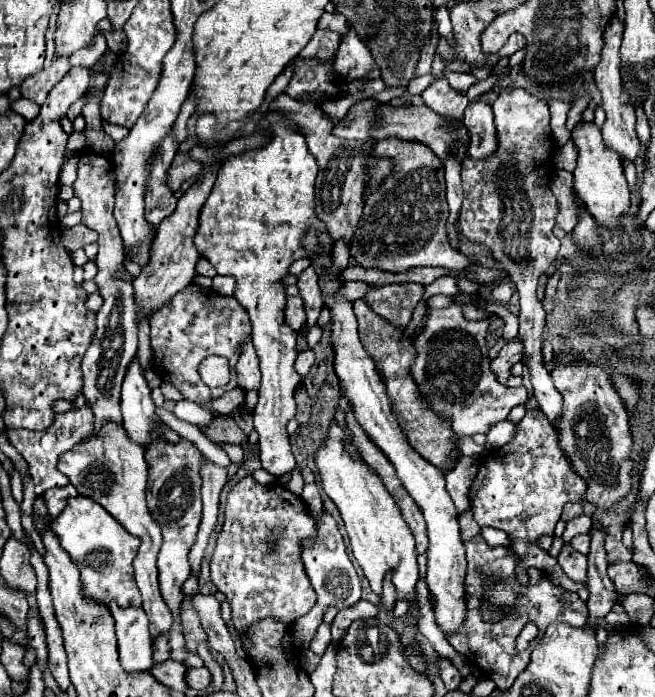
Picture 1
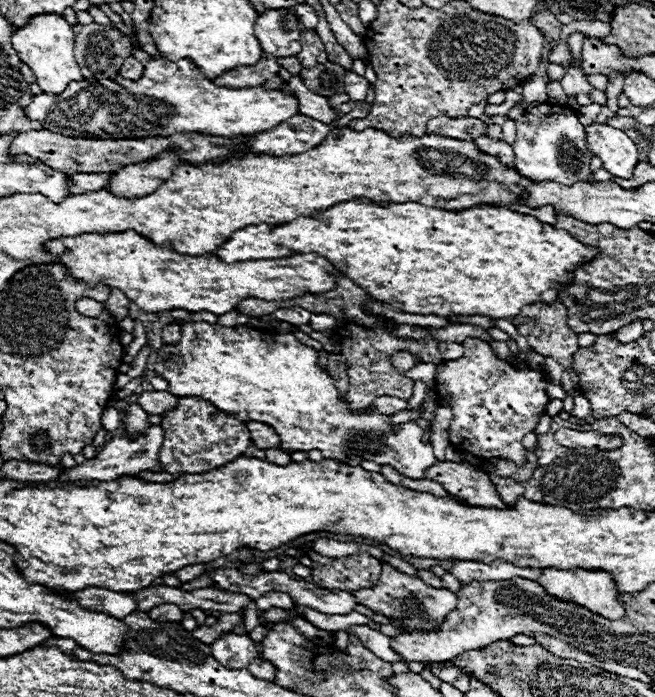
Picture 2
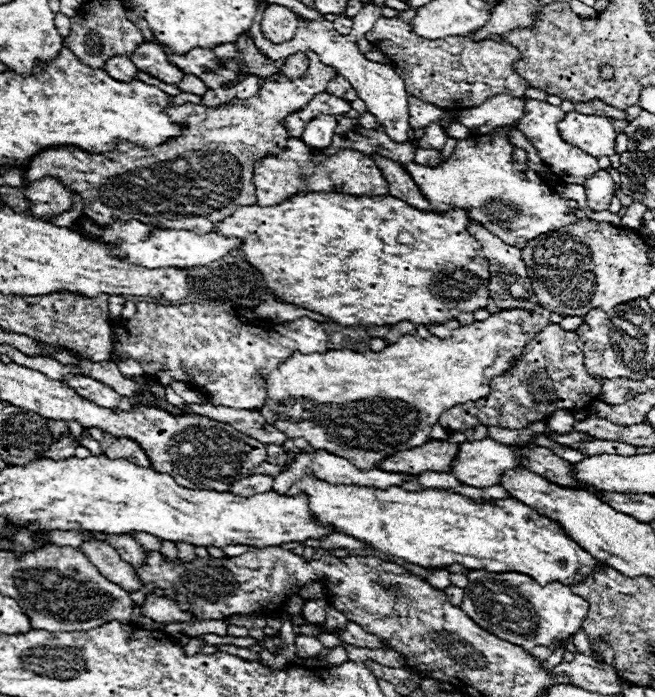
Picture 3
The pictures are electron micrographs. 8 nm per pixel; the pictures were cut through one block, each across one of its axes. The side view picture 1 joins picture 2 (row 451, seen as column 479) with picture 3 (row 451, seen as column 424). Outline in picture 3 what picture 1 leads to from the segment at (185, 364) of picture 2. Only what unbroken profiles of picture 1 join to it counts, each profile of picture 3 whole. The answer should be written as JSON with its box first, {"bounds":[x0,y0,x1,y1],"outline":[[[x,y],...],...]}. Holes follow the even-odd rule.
{"bounds":[256,308,550,470],"outline":[[[536,308],[534,312],[522,312],[522,310],[500,310],[498,314],[492,314],[488,320],[484,322],[474,322],[470,326],[460,326],[458,330],[454,330],[454,336],[448,338],[448,340],[442,340],[442,338],[436,338],[436,336],[430,336],[428,340],[420,338],[420,336],[402,336],[396,344],[384,348],[382,352],[352,352],[352,350],[326,350],[324,354],[300,354],[300,352],[294,352],[284,364],[280,364],[274,372],[270,372],[264,380],[266,380],[266,400],[260,408],[256,408],[256,412],[262,414],[262,418],[272,424],[274,428],[278,428],[280,432],[286,432],[288,438],[304,438],[310,446],[314,446],[316,450],[326,450],[334,456],[340,456],[340,458],[346,458],[350,464],[354,464],[358,470],[374,470],[378,468],[378,464],[396,454],[396,452],[402,452],[402,450],[410,450],[410,448],[416,448],[416,446],[422,446],[426,442],[430,442],[430,430],[432,426],[438,422],[438,418],[442,416],[442,412],[446,408],[452,408],[454,404],[464,404],[464,402],[470,402],[470,400],[478,400],[478,398],[484,398],[490,394],[490,380],[494,376],[500,376],[502,372],[506,372],[514,360],[518,356],[522,356],[524,352],[524,346],[550,322],[550,312],[544,310],[544,308]]]}

